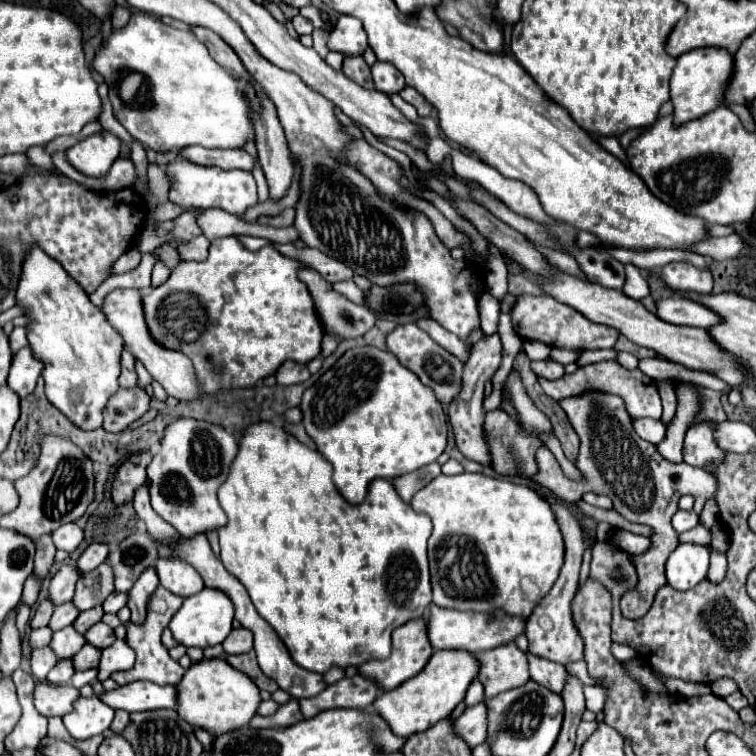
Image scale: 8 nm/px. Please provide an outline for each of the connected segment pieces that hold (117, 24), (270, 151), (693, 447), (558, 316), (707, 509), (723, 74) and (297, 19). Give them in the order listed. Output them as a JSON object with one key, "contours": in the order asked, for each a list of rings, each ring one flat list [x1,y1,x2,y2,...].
{"contours":[[[116,8,116,14,114,14,114,18,112,18,112,28,114,30,120,30,120,28,124,28,126,24,128,24,128,20,130,20,130,12,126,12,126,8]],[[254,84,258,94,266,98,266,114,258,122,258,156,260,156,260,166,264,170,264,176,268,180,270,188,270,198,280,198,288,190,292,176,294,176,294,166,290,162,290,154,286,150,286,138,284,130,278,122,276,108,264,94,264,90]],[[702,420,688,428,684,438,684,462,694,468,714,466,718,468,724,462,726,452,718,446,714,438,716,424,712,420]],[[522,294,512,308,512,324,520,338,528,340,540,340,550,346,558,348,574,348,574,350,598,350,598,348,614,348,614,342,618,338,618,330,602,324,590,322,584,314,578,310,558,302,552,296,528,296]],[[708,500,704,504,704,510,700,514,700,524,706,528,714,528,718,524,718,504,714,500]],[[692,50,690,54,682,54,682,58,676,58,676,66,670,78,674,126,682,126,720,106,730,74,732,74,732,56,722,54,722,50]],[[300,14,292,18,292,26,294,26,294,30,296,30,298,34,312,34,312,30,314,30,312,22,310,22,308,18,300,16]]]}

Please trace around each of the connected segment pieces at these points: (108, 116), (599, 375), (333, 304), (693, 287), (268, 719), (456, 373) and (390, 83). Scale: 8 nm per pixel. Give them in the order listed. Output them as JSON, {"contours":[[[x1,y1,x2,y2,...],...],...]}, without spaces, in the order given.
{"contours":[[[102,83,98,87,98,93,100,94,103,108,99,117,99,122,104,130,114,134,122,140,126,134,128,134,128,136,130,136,130,134,115,118,112,105,108,97,108,90,109,88,106,83]],[[606,360,606,362,598,362,598,364,590,364,590,366,582,366,578,368,574,374,564,374,562,378,558,380,548,380,548,378,542,378,538,376,538,382,542,386,542,390,554,398,554,400,560,400,560,398,568,398,568,396,574,396,574,394,580,394,582,390,602,390,602,392,608,392,608,394,618,394,624,398,626,402,626,408,630,410,630,416,632,418,654,418,654,420,660,420,662,416,662,402,660,402,660,394,658,394,658,388,654,384,652,378,648,378,644,372,640,372,638,368,636,370,626,370,622,368,618,362,614,360]],[[300,270,300,278,312,290,318,316,324,318,322,324,326,326,328,334,338,334,348,340,366,334,374,326,376,314,370,308,352,304,344,296,336,294,332,284,322,280,316,270]],[[672,262,662,268,662,280,676,294,696,292,706,296,712,292,712,274,710,270,698,270,690,262]],[[290,700,284,706,278,708,278,712,272,716,256,715,249,723,251,728,256,730,264,728,282,728,282,726,290,726,294,722,302,720,302,714,298,710,298,700]],[[404,324,404,326,396,326,388,338,386,338,386,346,388,350,406,366,410,368,426,386,430,386,436,394,436,398,448,406,454,398,458,398,460,390,462,390,462,370,464,364,454,358,454,354,446,352,442,346,438,346,426,332,422,332,416,324]],[[376,62,372,66,372,78,374,78,374,86,376,90,382,90,384,94,392,94,392,92,400,92,404,88,404,78,402,72,392,66,390,62]]]}

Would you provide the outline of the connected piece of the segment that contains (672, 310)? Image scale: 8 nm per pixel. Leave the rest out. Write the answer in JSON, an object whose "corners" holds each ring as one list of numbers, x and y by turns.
{"corners":[[672,296,672,298,662,298,658,300,658,310,656,314,670,322,670,324,680,324,680,326,698,326,698,328,712,328,722,322,722,318,710,310,708,306,700,302,692,302,682,296]]}

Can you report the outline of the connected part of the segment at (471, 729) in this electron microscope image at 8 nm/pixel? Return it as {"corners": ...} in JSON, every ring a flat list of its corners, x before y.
{"corners":[[480,702,476,706,470,706,462,712,462,716,456,718,454,728,458,728,458,734,466,738,466,744,470,748,482,744,488,738,488,712,486,702]]}

